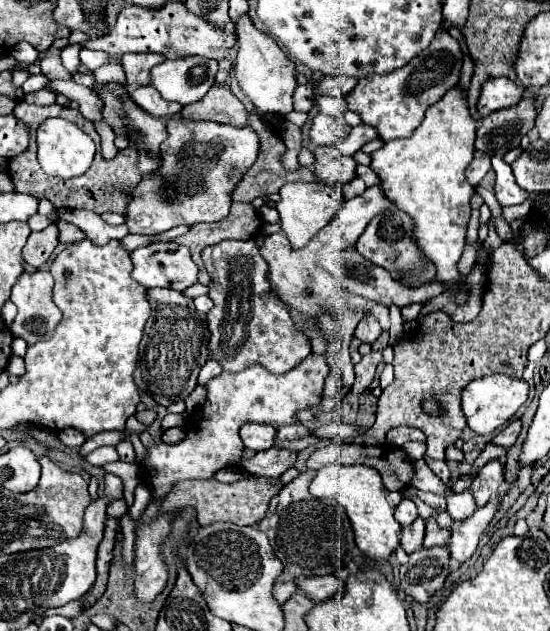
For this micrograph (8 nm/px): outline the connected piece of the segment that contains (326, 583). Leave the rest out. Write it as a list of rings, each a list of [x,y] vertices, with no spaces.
[[[325,575],[325,577],[303,577],[297,581],[299,589],[307,593],[313,601],[321,603],[345,589],[345,581],[337,575]]]

